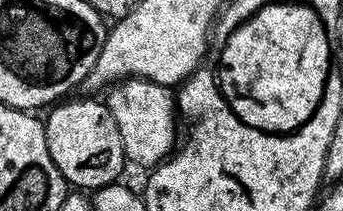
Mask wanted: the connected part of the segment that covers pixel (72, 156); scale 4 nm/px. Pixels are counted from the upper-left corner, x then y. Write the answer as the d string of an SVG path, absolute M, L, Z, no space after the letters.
M72 97L52 105L46 111L43 127L45 144L49 144L49 156L53 156L53 164L57 164L57 172L61 172L68 187L94 192L102 186L120 181L119 173L125 167L125 159L121 148L121 132L117 132L117 120L113 120L113 112L109 112L106 101L99 99L98 102L95 99L98 97L87 97L91 98Z

